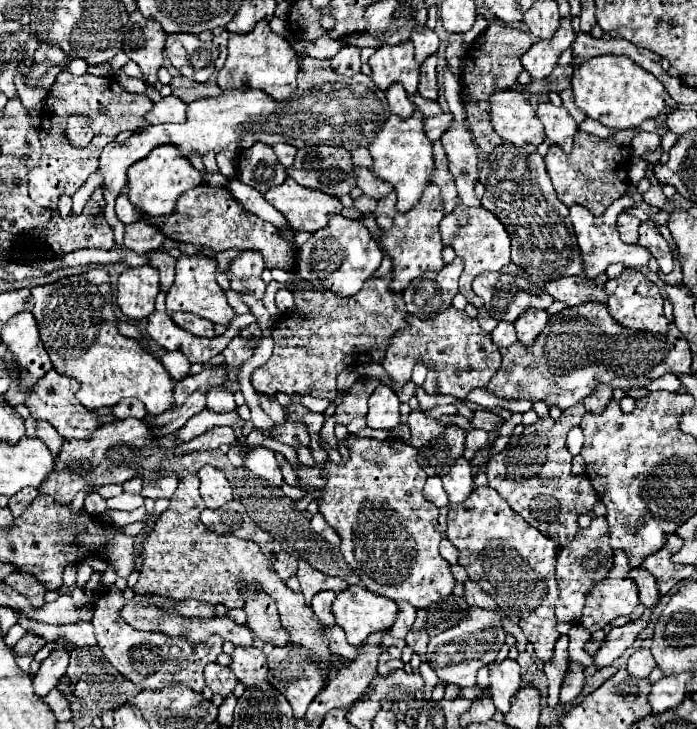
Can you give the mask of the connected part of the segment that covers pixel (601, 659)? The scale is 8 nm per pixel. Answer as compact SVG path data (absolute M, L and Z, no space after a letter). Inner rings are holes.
M645 609L643 617L639 621L631 621L623 627L613 627L611 633L607 635L601 651L595 657L595 665L605 667L605 665L611 665L617 657L621 657L623 651L627 647L631 647L631 643L639 637L639 633L649 625L649 621L651 621L651 609Z

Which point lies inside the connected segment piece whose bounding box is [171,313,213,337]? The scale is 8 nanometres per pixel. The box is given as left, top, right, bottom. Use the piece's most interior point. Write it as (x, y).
(194, 325)

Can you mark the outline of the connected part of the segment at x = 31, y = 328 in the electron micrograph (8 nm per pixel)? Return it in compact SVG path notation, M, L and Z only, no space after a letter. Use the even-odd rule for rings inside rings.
M23 311L19 315L13 315L1 331L1 341L9 347L11 355L19 363L19 383L23 387L23 393L27 393L51 369L51 361L39 339L33 313Z

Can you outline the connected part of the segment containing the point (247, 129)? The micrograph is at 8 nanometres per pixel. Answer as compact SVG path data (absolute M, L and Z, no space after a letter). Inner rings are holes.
M305 57L301 59L301 69L299 69L299 85L297 91L293 93L291 99L285 99L281 103L275 103L273 99L267 99L267 95L263 95L263 91L223 91L219 97L205 97L205 99L197 99L193 103L187 105L187 121L185 123L167 123L167 125L151 125L145 129L135 131L125 143L109 143L103 153L101 153L101 163L99 169L105 175L105 183L103 189L109 191L121 191L123 185L127 183L127 169L141 161L143 157L147 157L155 147L159 145L175 145L179 147L183 157L191 157L193 153L199 153L201 157L205 153L219 153L219 151L237 151L237 149L247 149L257 141L263 141L267 145L275 145L275 143L289 143L297 149L303 147L311 147L311 145L319 145L319 143L331 143L337 147L345 147L345 149L355 149L355 147L367 147L367 143L371 143L371 139L375 137L375 131L379 125L383 125L389 119L389 107L387 107L387 99L385 93L379 91L373 83L371 77L359 73L355 79L343 79L341 75L337 75L331 67L331 63L327 59L313 59L313 57Z

